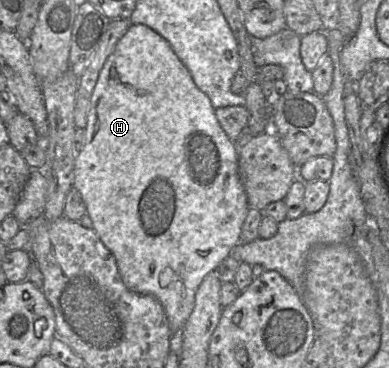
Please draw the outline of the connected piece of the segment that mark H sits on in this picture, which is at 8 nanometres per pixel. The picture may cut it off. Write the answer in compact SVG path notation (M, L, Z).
M132 24L128 28L99 73L90 99L84 145L75 159L72 186L79 191L85 203L86 214L90 216L93 230L113 254L125 286L133 292L155 297L164 309L171 333L180 333L194 309L195 294L203 279L216 270L231 249L239 243L241 227L247 217L249 205L239 176L236 144L221 128L209 98L197 88L170 44L146 25Z

